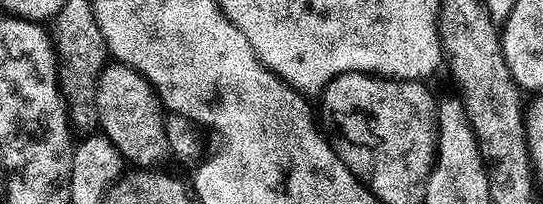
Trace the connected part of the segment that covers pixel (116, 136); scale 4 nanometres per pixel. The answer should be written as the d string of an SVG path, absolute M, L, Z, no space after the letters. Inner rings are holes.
M119 64L105 66L98 84L98 130L118 148L121 158L132 168L156 168L169 161L164 135L165 111L156 97L155 89L137 70Z

